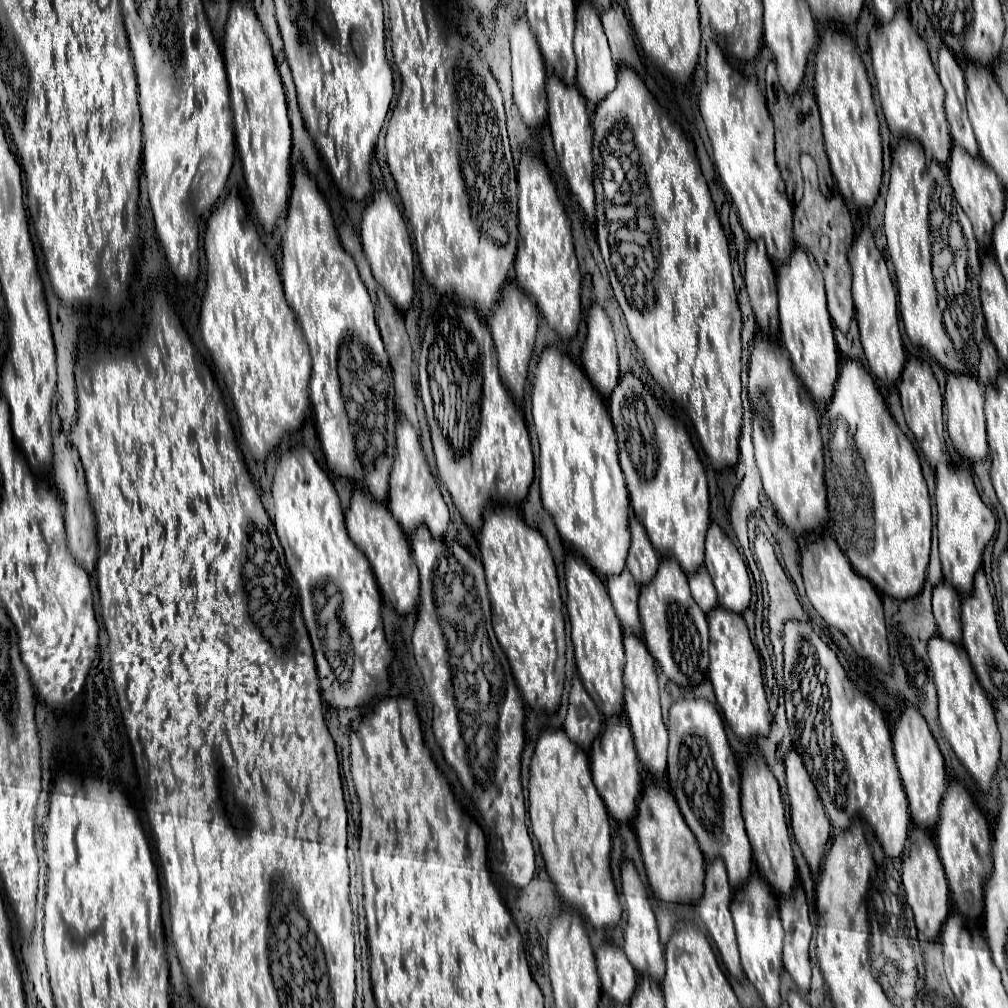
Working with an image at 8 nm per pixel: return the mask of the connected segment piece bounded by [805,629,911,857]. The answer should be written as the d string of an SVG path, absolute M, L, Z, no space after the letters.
M813 629L807 631L805 639L815 647L819 665L827 673L833 741L845 757L845 769L847 769L849 777L853 777L853 781L855 781L855 797L861 805L860 814L866 823L875 829L875 835L881 841L885 853L889 857L899 857L905 851L911 817L909 817L909 803L907 803L907 797L905 797L905 791L903 791L903 785L901 785L901 779L897 773L891 733L885 723L883 711L871 697L861 693L849 681L837 655L819 639L819 635L813 633Z

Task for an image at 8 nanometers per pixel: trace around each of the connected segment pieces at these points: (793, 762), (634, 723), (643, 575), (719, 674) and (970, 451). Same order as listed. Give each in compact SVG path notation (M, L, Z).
M789 751L787 759L785 759L785 771L787 771L787 791L789 791L789 805L791 805L791 827L795 833L795 841L799 843L811 871L819 871L821 867L821 859L825 855L825 847L831 835L831 825L829 819L825 815L825 807L819 801L819 793L815 789L815 785L809 779L809 773L805 771L803 759L799 757L799 753Z
M625 635L625 717L629 721L629 727L635 737L635 749L639 755L639 761L647 767L647 771L659 781L667 771L667 727L661 719L661 705L659 705L659 687L657 687L657 671L655 671L655 659L647 651L643 639L635 635Z
M635 515L629 517L629 533L631 533L631 547L627 557L627 569L631 571L631 575L639 585L645 585L655 577L659 559L655 549L651 547L651 541L647 539L645 527L637 521Z
M715 607L707 613L709 619L709 679L713 683L717 703L723 709L723 715L739 739L755 737L755 735L769 735L769 705L763 687L761 675L761 661L751 643L747 623L741 615L731 615L731 611L723 611L723 607Z
M947 375L945 405L947 405L947 431L953 441L953 447L971 461L987 457L989 445L987 445L987 431L985 431L981 383L971 375Z

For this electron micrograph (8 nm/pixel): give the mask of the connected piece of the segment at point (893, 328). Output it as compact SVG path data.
M865 227L855 239L849 249L849 267L853 275L853 301L855 301L855 313L857 323L861 331L861 343L869 361L869 369L883 385L895 385L895 381L901 377L903 365L905 365L905 349L901 341L899 331L899 311L897 311L897 293L889 275L889 269L885 265L885 259L881 251L875 245L873 233L869 227Z

